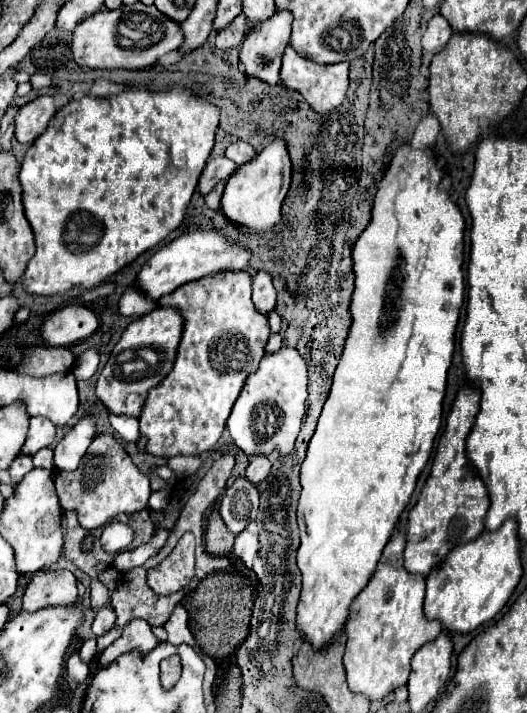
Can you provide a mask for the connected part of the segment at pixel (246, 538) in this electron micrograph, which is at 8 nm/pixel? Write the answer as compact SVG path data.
M243 530L241 534L237 534L235 538L235 546L233 546L233 554L249 568L253 570L253 560L259 552L259 540L255 534L251 534L249 530Z

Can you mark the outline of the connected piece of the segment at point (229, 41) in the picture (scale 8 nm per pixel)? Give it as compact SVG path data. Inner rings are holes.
M239 14L223 32L217 34L215 38L215 46L221 50L229 50L229 48L237 48L241 44L245 36L245 16Z

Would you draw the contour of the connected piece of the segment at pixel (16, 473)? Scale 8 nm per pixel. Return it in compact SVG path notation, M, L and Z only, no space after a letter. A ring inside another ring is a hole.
M19 454L19 456L13 460L13 464L9 466L9 474L11 474L11 478L13 478L15 482L21 482L23 476L25 476L27 472L31 472L31 470L33 470L31 458L25 456L25 454Z

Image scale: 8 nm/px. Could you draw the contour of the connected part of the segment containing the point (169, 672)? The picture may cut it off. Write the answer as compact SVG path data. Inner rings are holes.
M178 655L164 659L160 664L160 680L165 689L175 685L181 676L181 662Z

